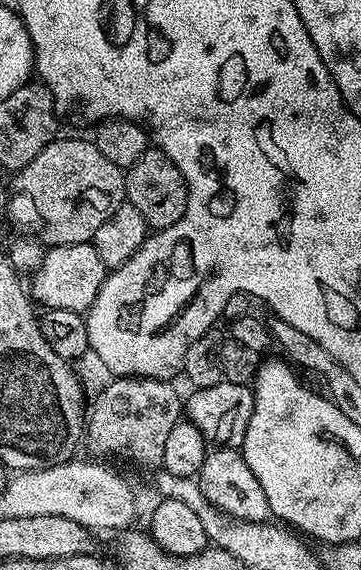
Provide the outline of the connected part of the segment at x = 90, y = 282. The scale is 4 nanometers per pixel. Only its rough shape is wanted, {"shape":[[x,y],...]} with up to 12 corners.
{"shape":[[95,244],[51,246],[31,274],[45,310],[84,315],[106,266]]}

